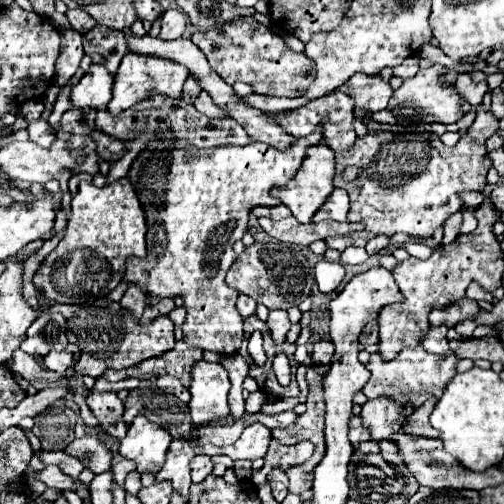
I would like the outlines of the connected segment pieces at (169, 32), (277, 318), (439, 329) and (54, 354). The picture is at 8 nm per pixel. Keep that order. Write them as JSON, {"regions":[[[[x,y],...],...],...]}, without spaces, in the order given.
{"regions":[[[[168,9],[162,15],[162,31],[160,37],[164,39],[178,39],[184,31],[186,25],[186,15],[180,9]]],[[[272,309],[266,323],[268,323],[270,335],[276,343],[282,343],[286,339],[286,333],[290,331],[290,325],[292,325],[288,319],[288,311],[284,311],[284,309]]],[[[446,325],[430,327],[422,337],[422,347],[426,347],[426,351],[430,351],[430,353],[452,353],[448,347],[446,331],[448,331]]],[[[50,351],[50,355],[44,357],[44,367],[60,375],[66,375],[70,365],[72,365],[72,355],[66,351]]]]}

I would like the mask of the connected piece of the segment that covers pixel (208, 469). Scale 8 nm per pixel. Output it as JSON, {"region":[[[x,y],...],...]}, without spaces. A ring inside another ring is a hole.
{"region":[[[198,455],[192,459],[192,481],[200,483],[202,479],[206,479],[214,469],[214,463],[210,457],[206,455]]]}

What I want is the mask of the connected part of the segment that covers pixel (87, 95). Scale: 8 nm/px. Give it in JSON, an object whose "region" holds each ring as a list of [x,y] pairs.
{"region":[[[92,65],[90,71],[74,85],[70,101],[74,107],[92,107],[102,109],[112,99],[112,75],[98,65]]]}

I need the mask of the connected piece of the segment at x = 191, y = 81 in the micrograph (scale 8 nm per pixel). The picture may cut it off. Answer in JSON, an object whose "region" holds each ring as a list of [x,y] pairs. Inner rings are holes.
{"region":[[[190,75],[190,77],[186,79],[186,83],[184,83],[182,97],[184,97],[186,101],[194,103],[194,99],[198,97],[198,93],[200,93],[200,91],[202,91],[202,87],[200,87],[200,81],[196,81],[196,79],[194,79],[194,75]]]}

